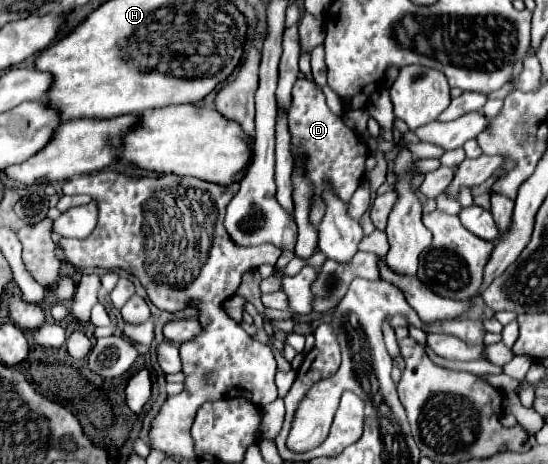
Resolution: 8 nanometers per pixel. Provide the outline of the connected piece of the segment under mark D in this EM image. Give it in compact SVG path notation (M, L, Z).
M299 78L293 86L291 94L291 110L289 110L289 128L291 128L291 144L293 144L293 154L303 152L307 156L307 178L315 184L315 202L311 208L311 222L319 226L323 214L325 214L325 204L321 198L323 192L323 178L329 178L333 192L349 202L353 192L357 190L363 174L365 174L365 160L369 156L369 148L365 140L351 128L345 126L343 118L333 114L325 102L323 90L307 80Z

